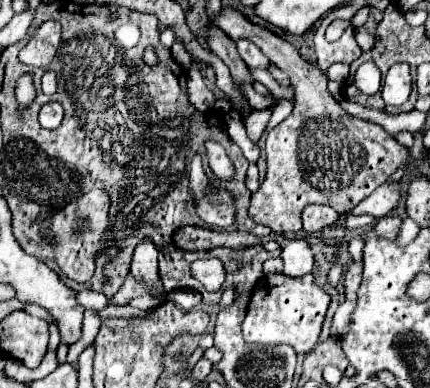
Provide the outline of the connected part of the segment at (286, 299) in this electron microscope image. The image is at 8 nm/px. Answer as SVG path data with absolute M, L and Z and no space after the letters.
M281 273L261 277L243 321L243 339L247 343L289 343L299 355L305 355L317 345L327 307L329 295L315 285L313 273L297 279Z

